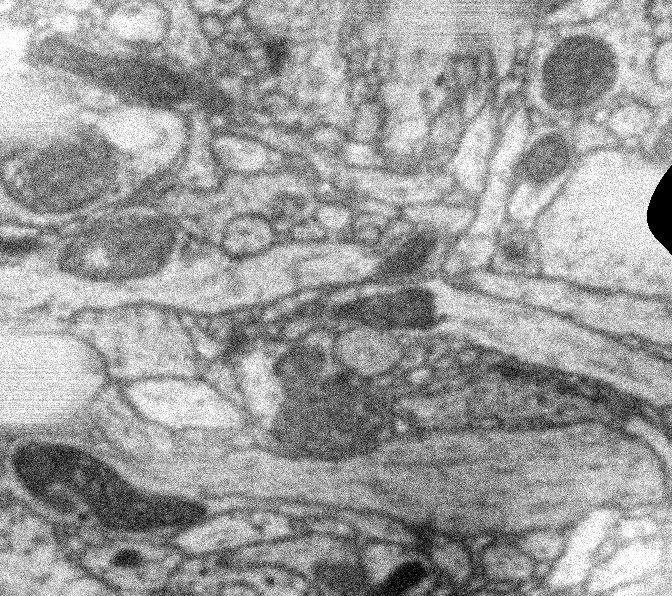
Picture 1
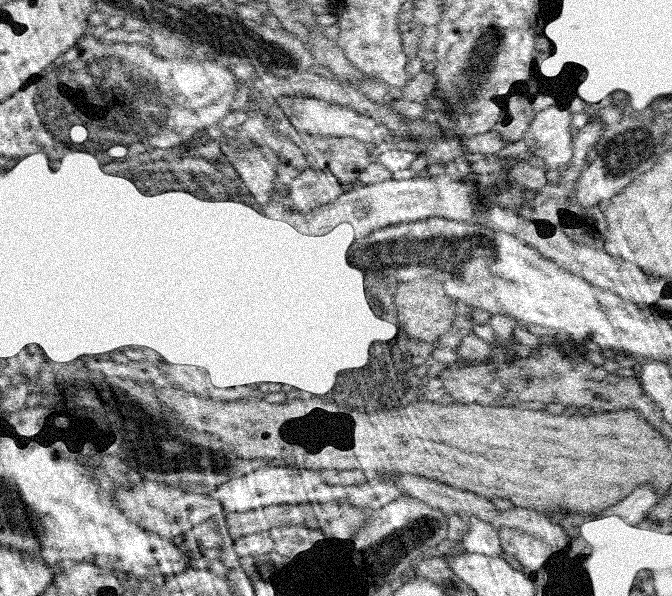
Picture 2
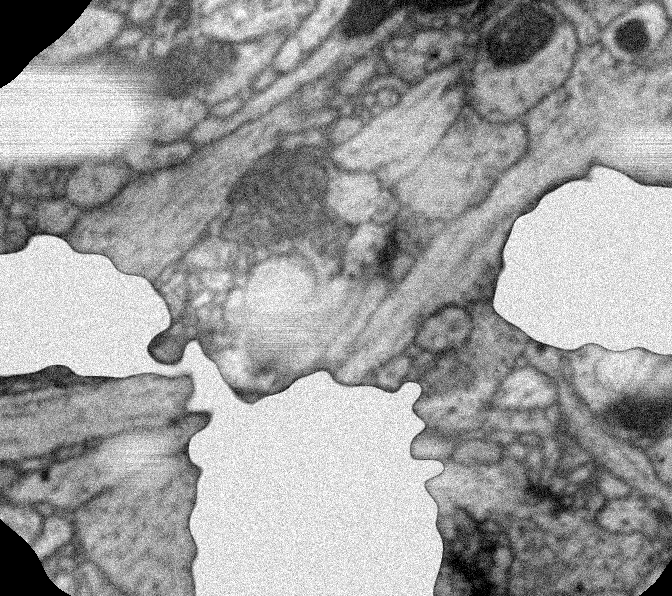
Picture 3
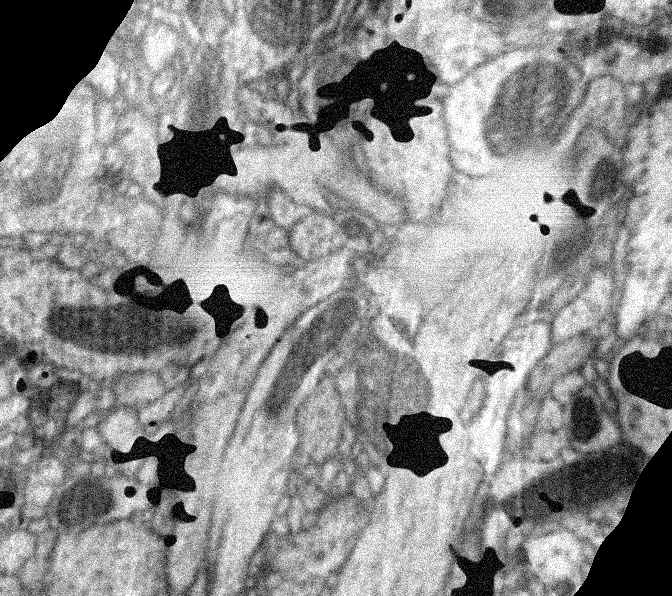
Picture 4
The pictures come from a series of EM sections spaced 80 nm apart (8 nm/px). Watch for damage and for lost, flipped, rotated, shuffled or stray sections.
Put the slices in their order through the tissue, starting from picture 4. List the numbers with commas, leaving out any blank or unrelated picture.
4, 2, 1, 3

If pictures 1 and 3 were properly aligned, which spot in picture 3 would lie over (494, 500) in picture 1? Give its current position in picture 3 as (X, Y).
(126, 228)

